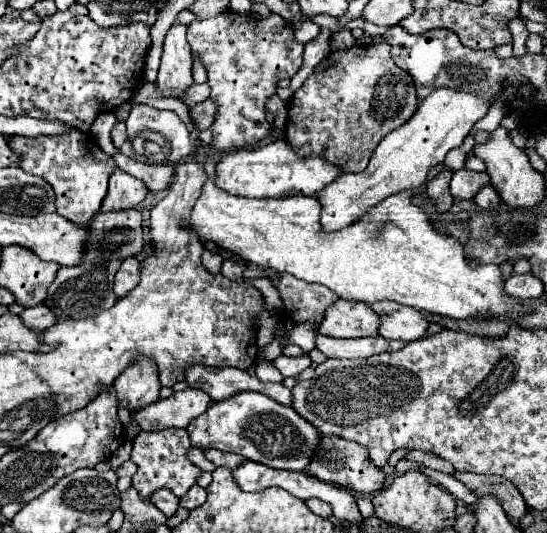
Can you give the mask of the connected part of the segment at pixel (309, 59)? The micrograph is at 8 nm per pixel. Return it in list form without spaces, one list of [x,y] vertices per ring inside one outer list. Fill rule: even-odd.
[[[321,28],[321,34],[315,40],[311,40],[311,42],[305,44],[303,64],[301,64],[299,72],[291,78],[291,90],[297,90],[307,80],[307,76],[315,70],[315,66],[319,64],[319,60],[329,54],[329,34],[331,34],[329,30]]]

